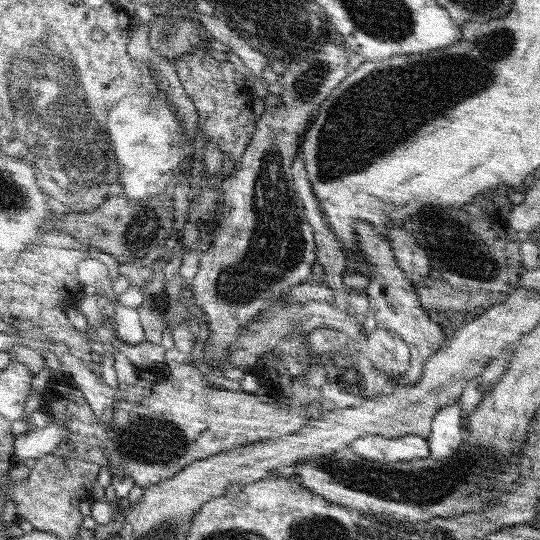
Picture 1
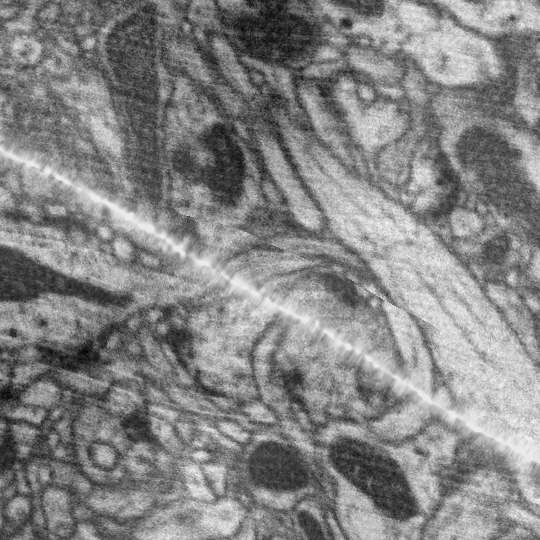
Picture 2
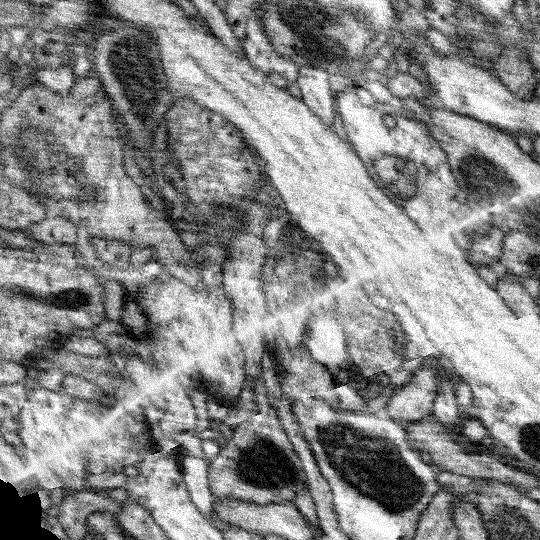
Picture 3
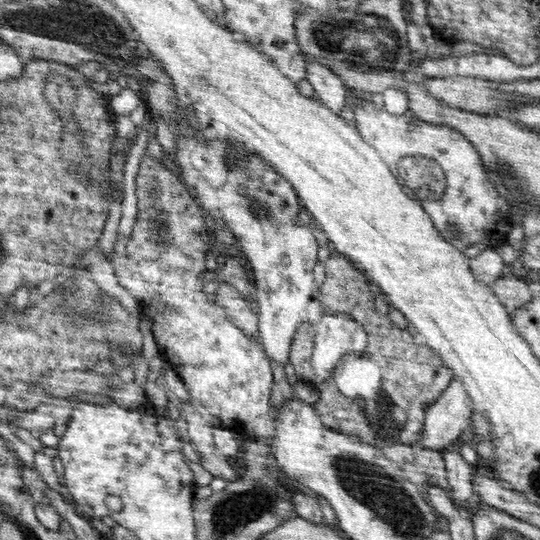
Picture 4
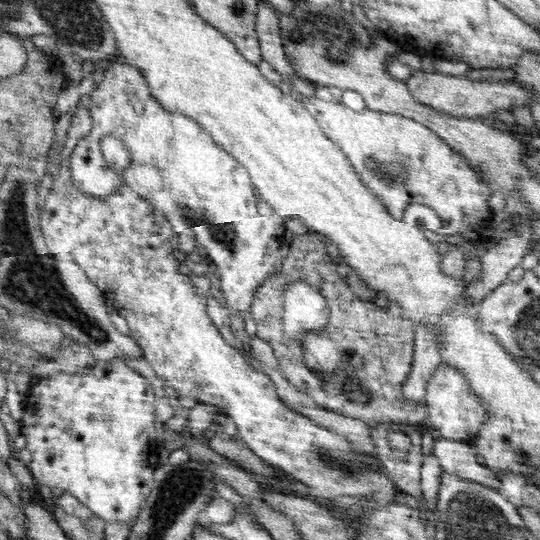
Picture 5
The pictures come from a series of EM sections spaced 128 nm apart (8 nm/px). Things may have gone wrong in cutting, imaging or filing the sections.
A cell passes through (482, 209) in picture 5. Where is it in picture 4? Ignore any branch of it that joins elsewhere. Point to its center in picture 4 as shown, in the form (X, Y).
(469, 199)

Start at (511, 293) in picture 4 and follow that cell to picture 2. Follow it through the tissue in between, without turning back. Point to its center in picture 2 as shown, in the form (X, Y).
(508, 299)

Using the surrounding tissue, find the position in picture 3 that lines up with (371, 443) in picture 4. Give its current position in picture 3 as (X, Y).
(355, 410)

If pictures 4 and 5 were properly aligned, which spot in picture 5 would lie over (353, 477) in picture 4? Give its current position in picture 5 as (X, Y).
(325, 453)

